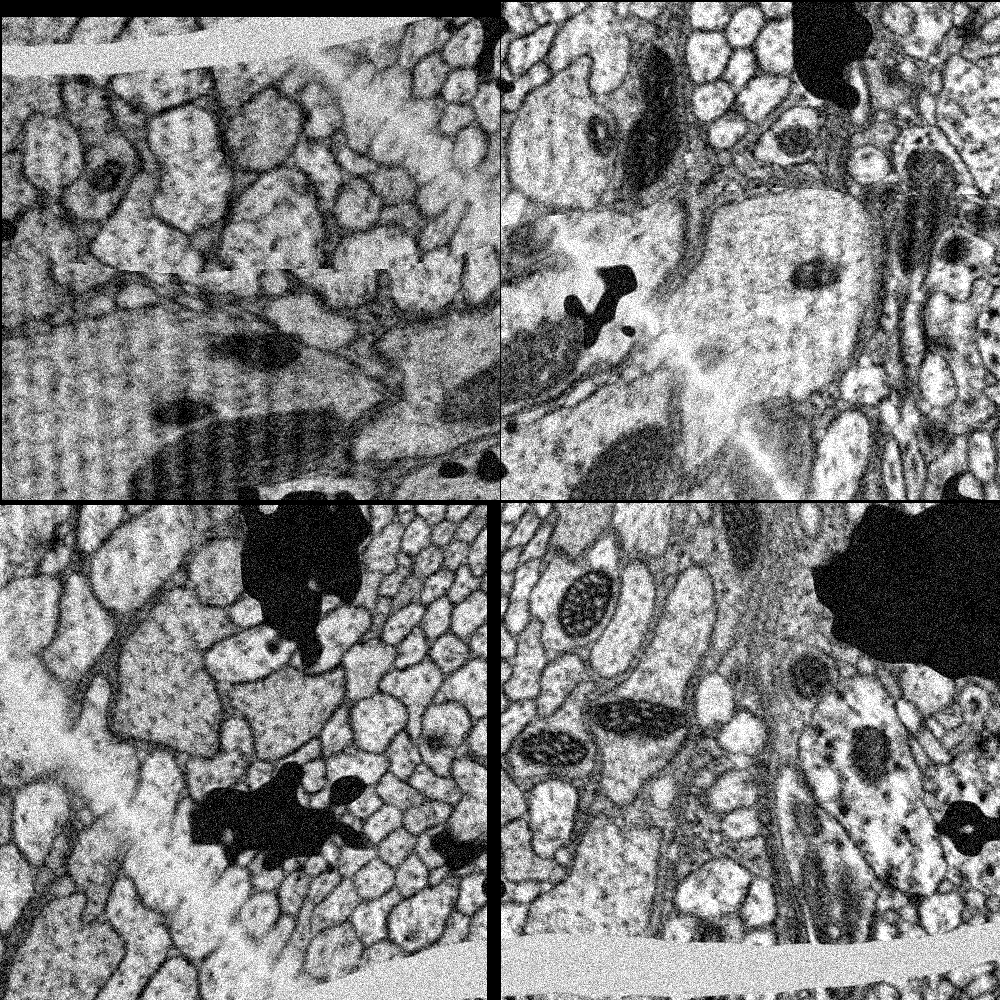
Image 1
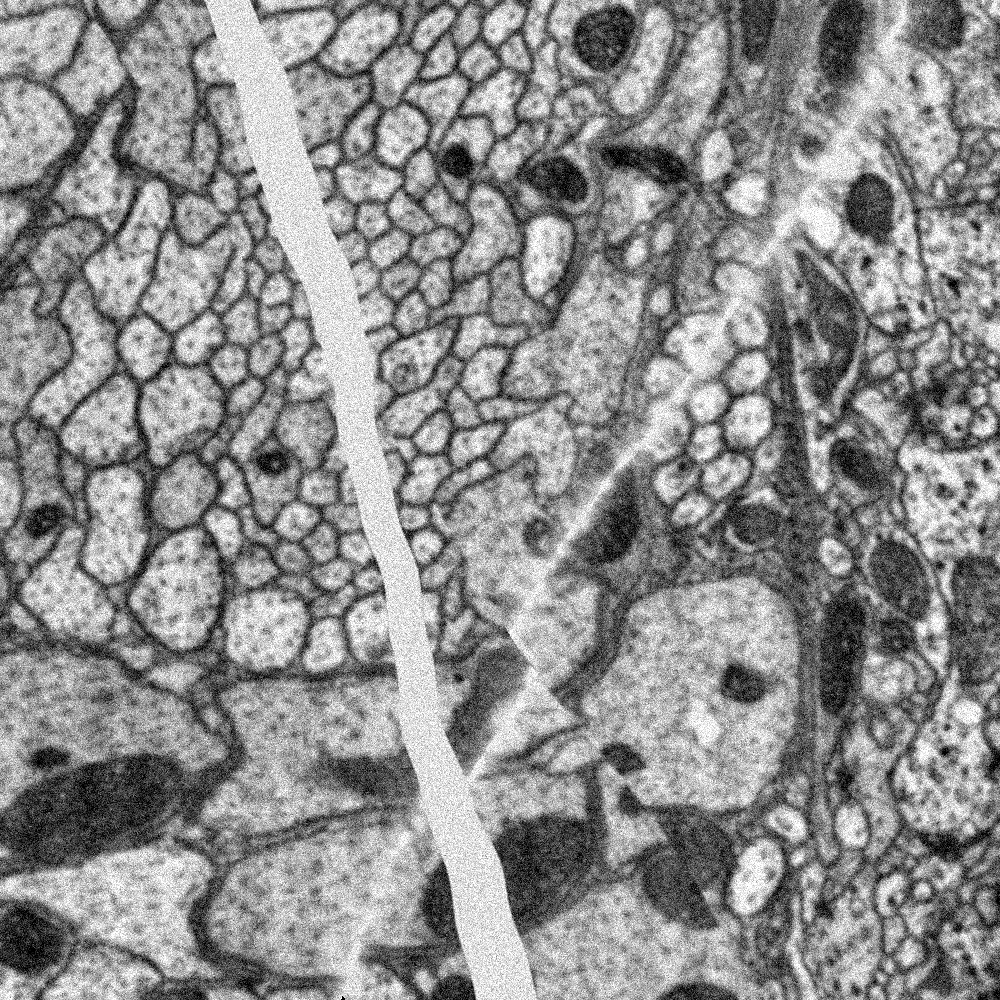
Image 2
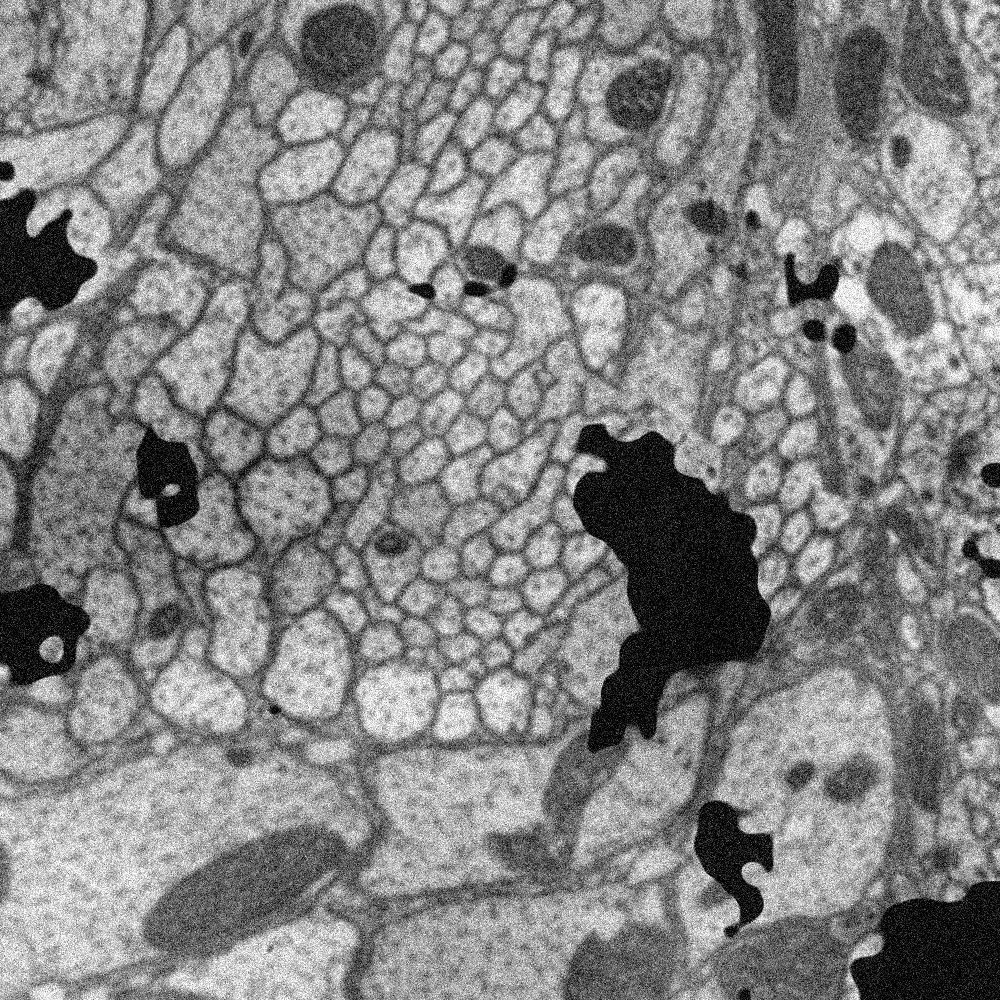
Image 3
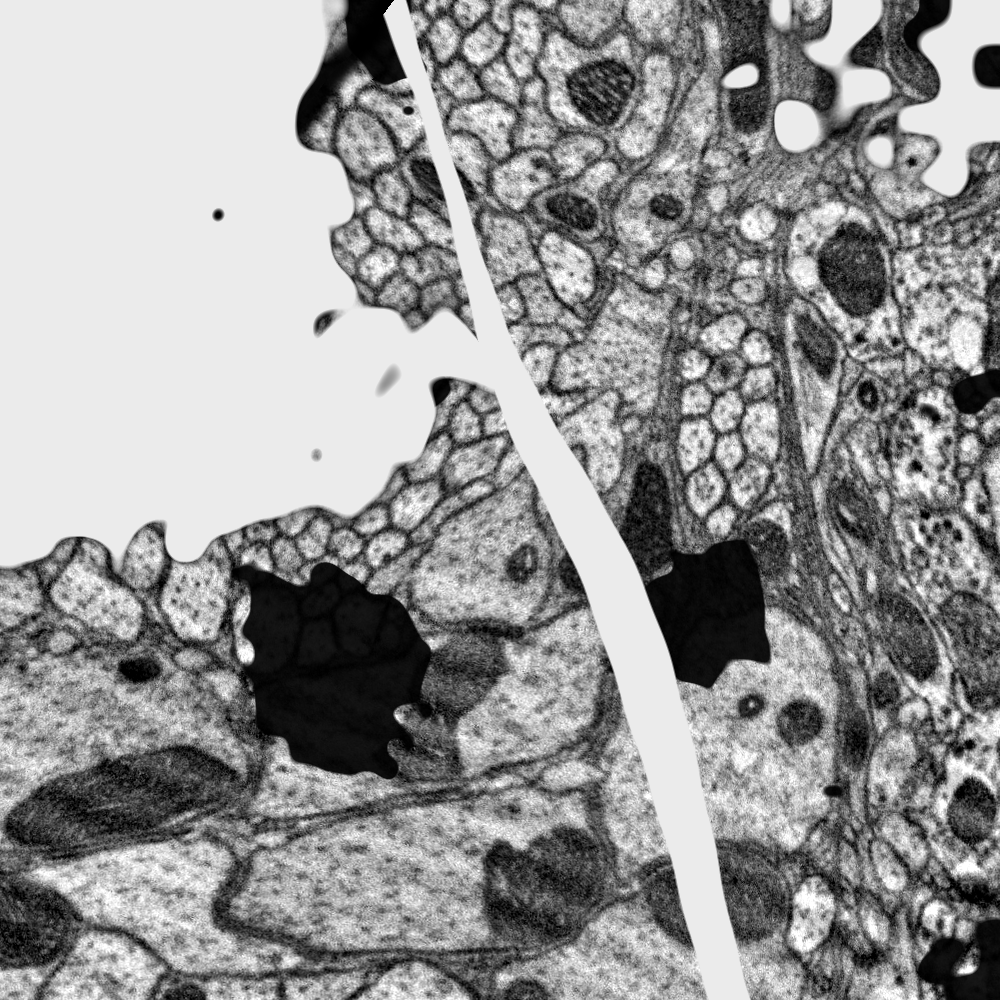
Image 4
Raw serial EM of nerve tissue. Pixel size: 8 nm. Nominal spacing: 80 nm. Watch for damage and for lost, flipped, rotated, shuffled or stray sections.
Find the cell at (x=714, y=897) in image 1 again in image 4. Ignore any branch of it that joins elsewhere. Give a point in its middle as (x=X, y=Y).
(x=722, y=336)

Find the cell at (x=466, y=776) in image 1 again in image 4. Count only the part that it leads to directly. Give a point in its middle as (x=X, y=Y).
(x=510, y=252)

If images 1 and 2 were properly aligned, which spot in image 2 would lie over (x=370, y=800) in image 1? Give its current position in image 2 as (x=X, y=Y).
(x=374, y=222)

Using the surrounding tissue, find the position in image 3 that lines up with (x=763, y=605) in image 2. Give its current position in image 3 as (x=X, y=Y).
(x=841, y=698)

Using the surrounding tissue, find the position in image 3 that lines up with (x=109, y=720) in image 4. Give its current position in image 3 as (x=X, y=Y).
(x=232, y=809)

